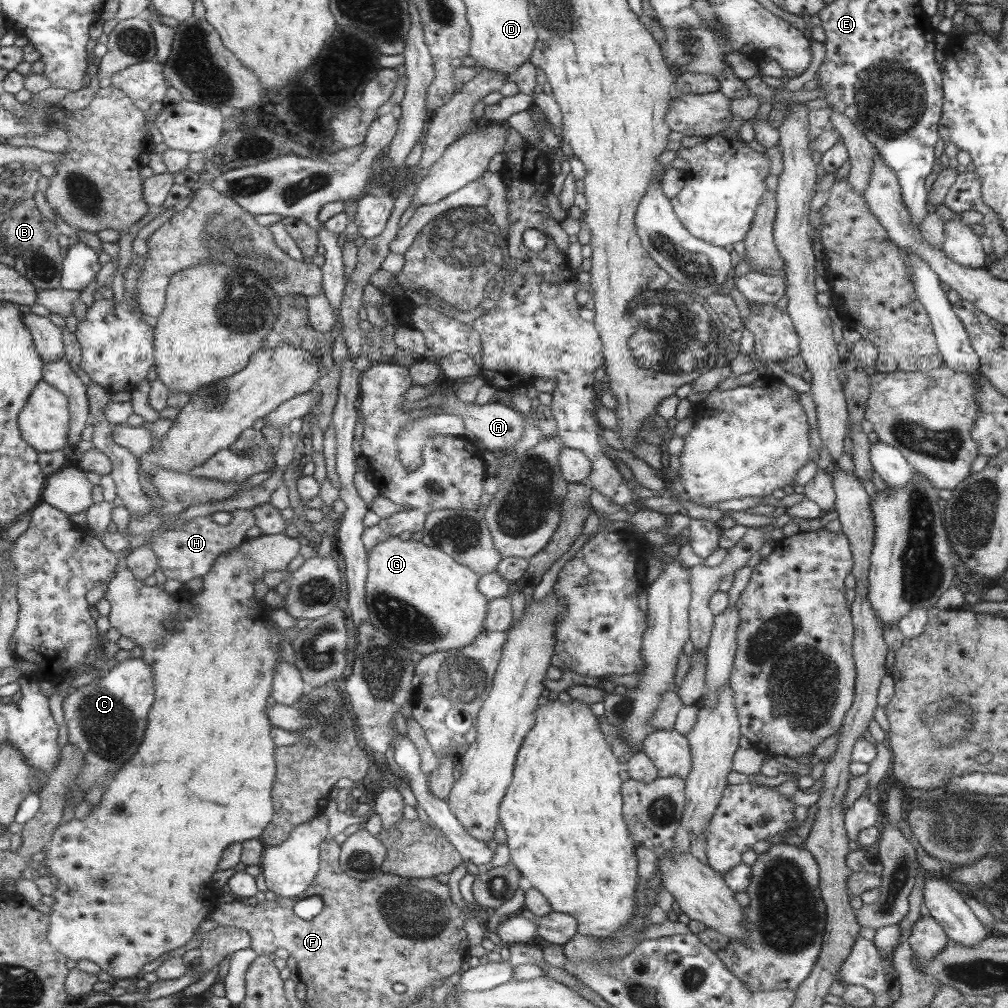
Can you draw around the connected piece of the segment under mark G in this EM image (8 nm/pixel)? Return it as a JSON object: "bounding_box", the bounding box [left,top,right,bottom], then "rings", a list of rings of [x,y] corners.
{"bounding_box":[365,537,488,655],"rings":[[[389,537],[369,549],[366,554],[367,574],[365,581],[365,604],[367,604],[371,626],[377,631],[381,631],[385,636],[391,637],[400,643],[401,646],[408,648],[410,651],[419,652],[421,655],[430,655],[439,651],[451,651],[461,647],[467,647],[481,635],[485,628],[485,618],[488,616],[488,598],[480,592],[478,588],[480,576],[466,565],[457,564],[456,561],[443,552],[441,549],[424,545],[421,541],[412,539],[401,540],[399,537]]]}

